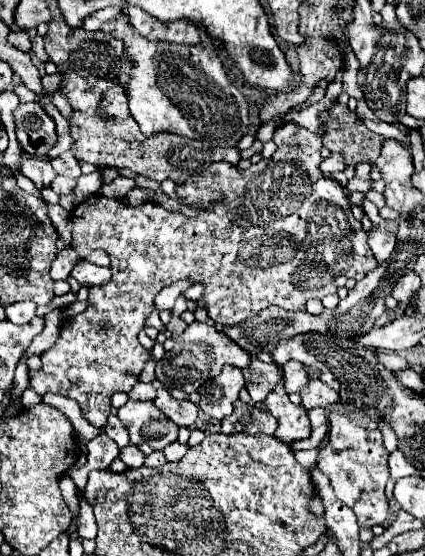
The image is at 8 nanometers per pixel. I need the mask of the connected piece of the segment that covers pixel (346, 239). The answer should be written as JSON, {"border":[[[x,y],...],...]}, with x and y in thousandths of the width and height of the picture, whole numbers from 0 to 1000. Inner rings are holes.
{"border":[[[786,183],[748,205],[748,237],[725,237],[692,219],[654,227],[645,237],[645,281],[593,295],[574,309],[560,309],[555,299],[536,291],[499,291],[480,309],[452,313],[433,335],[414,338],[414,349],[431,358],[431,367],[471,374],[471,388],[461,392],[400,381],[362,363],[306,371],[273,356],[231,349],[188,363],[169,381],[169,446],[191,466],[200,466],[200,450],[245,450],[264,468],[264,500],[240,514],[212,518],[207,554],[193,565],[146,579],[146,597],[132,619],[94,640],[99,662],[66,665],[71,698],[80,705],[132,705],[174,716],[212,763],[245,766],[259,748],[264,709],[306,705],[339,662],[348,633],[325,615],[325,597],[358,565],[362,536],[381,518],[428,500],[480,507],[485,525],[471,550],[489,554],[499,576],[527,586],[560,586],[635,550],[659,550],[668,558],[720,558],[725,536],[791,529],[819,500],[833,500],[842,489],[880,486],[889,475],[866,442],[866,424],[852,403],[828,385],[819,342],[805,338],[781,317],[748,306],[758,291],[753,266],[767,209],[781,194]],[[522,349],[532,353],[532,363],[499,371],[499,363]]]}

